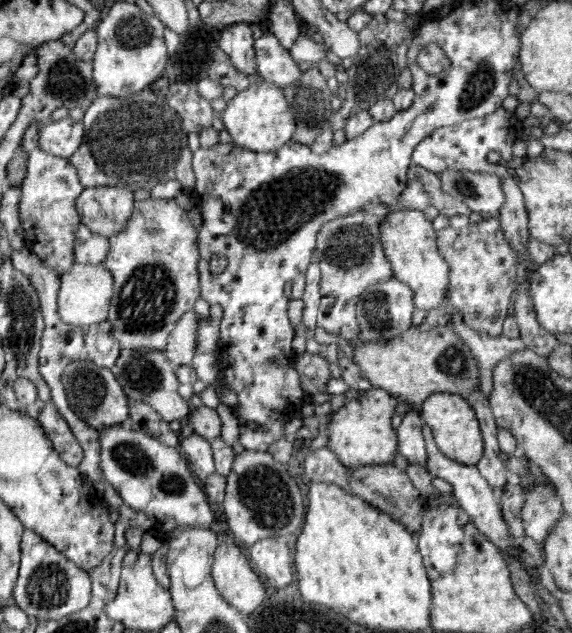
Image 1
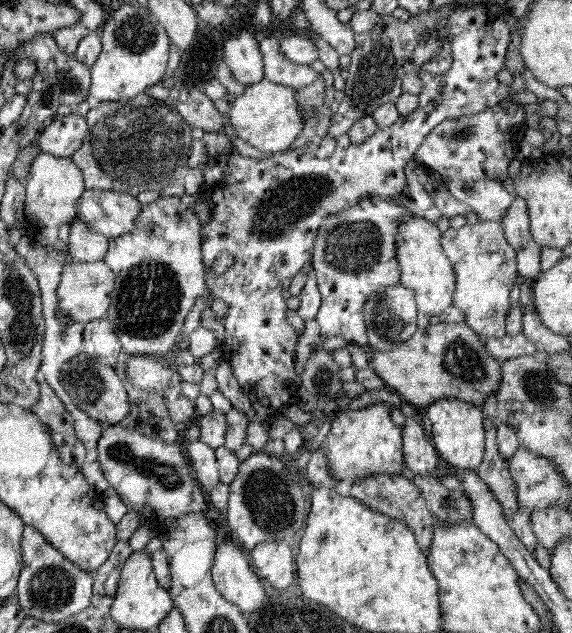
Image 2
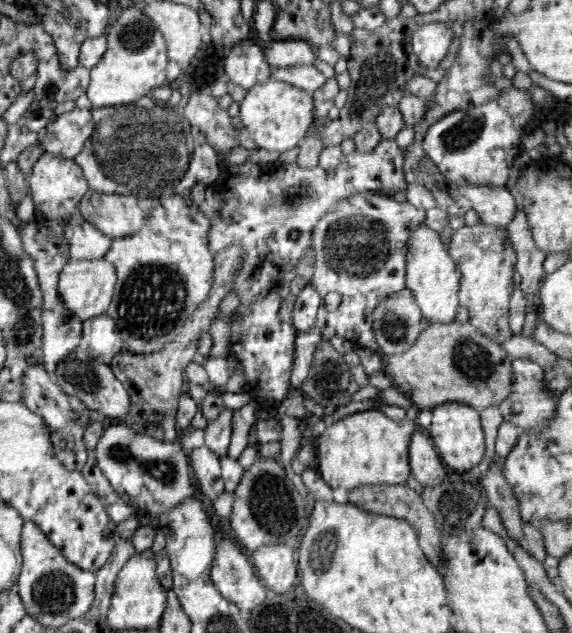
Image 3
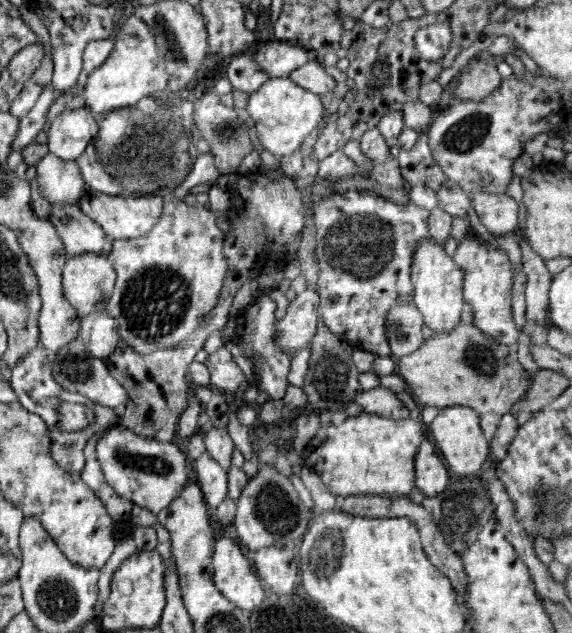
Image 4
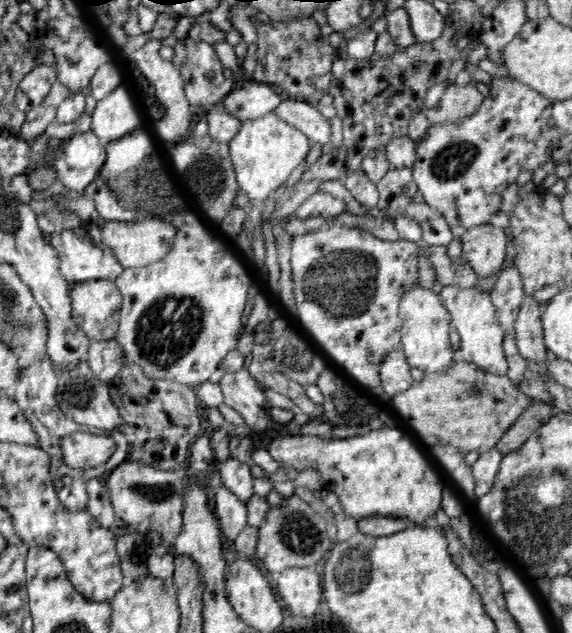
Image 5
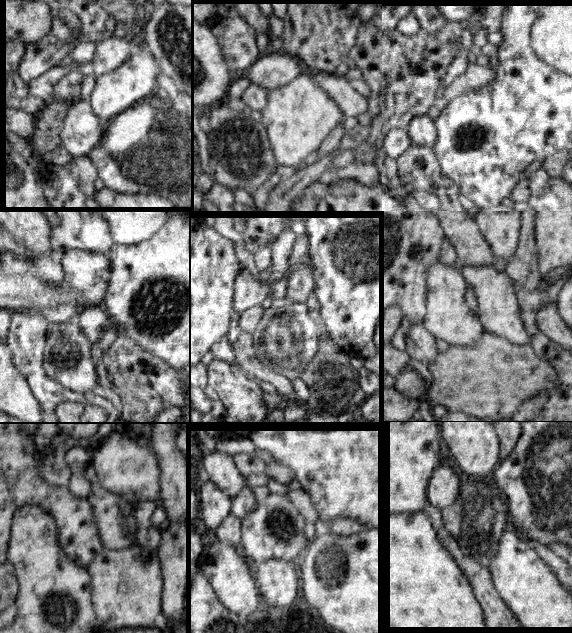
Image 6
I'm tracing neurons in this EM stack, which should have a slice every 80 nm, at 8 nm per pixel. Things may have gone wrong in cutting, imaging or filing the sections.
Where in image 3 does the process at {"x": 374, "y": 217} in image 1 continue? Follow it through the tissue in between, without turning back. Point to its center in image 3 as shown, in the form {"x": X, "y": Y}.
{"x": 360, "y": 246}

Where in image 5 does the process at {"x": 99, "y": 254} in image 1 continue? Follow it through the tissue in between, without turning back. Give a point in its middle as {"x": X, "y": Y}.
{"x": 82, "y": 260}

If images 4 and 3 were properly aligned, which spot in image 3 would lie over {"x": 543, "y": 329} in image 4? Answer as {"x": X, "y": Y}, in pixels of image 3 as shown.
{"x": 543, "y": 329}

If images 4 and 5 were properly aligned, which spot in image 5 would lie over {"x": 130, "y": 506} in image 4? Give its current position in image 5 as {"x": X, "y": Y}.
{"x": 141, "y": 536}

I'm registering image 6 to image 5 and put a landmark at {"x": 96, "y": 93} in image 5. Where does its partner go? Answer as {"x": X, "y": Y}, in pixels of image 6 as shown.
{"x": 94, "y": 66}

